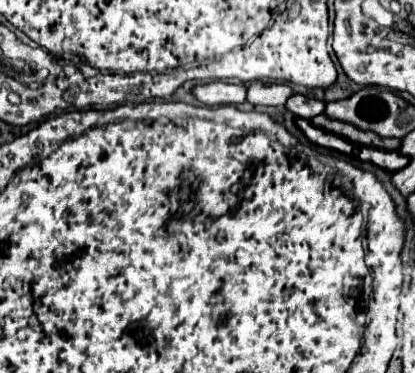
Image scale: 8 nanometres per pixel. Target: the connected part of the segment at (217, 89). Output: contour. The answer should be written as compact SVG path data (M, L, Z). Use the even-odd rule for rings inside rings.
M212 82L194 88L194 96L206 106L218 104L242 104L246 102L246 86L230 82Z

